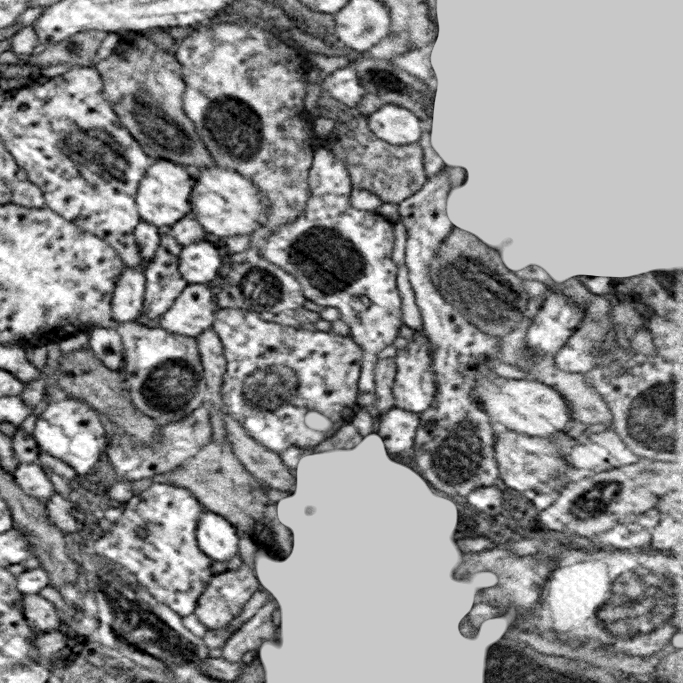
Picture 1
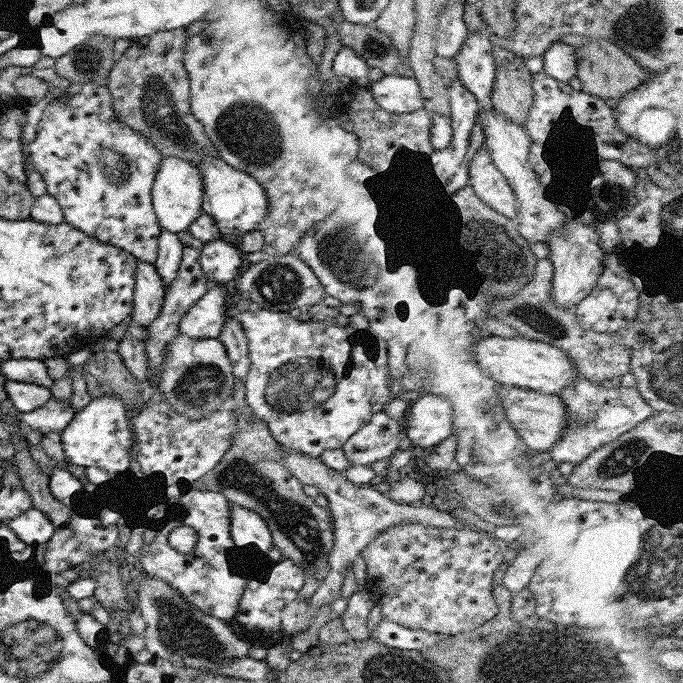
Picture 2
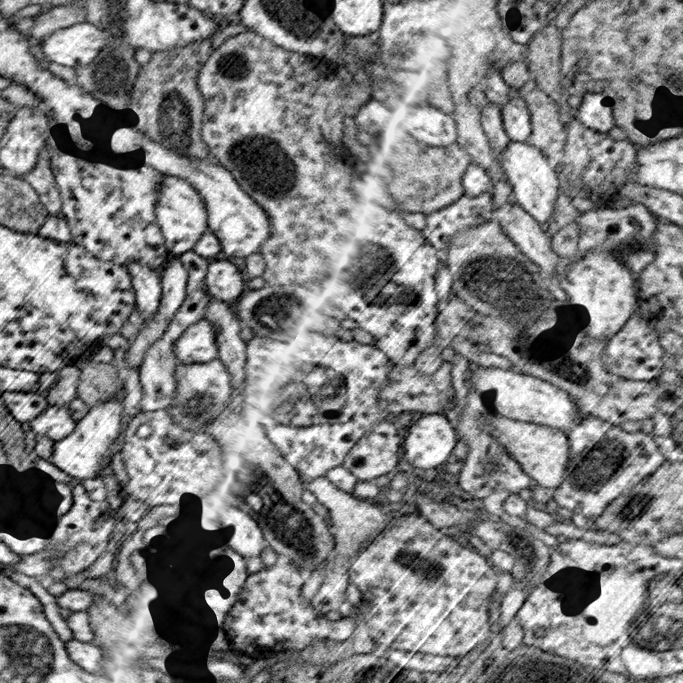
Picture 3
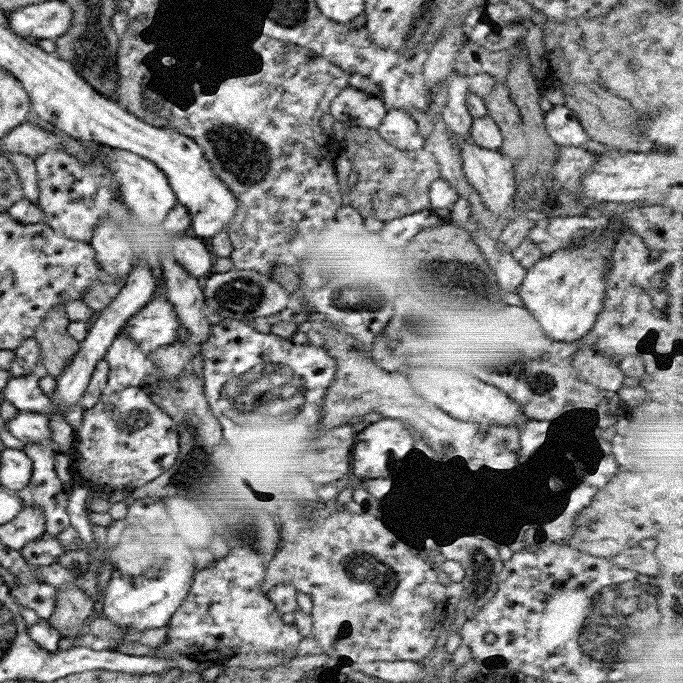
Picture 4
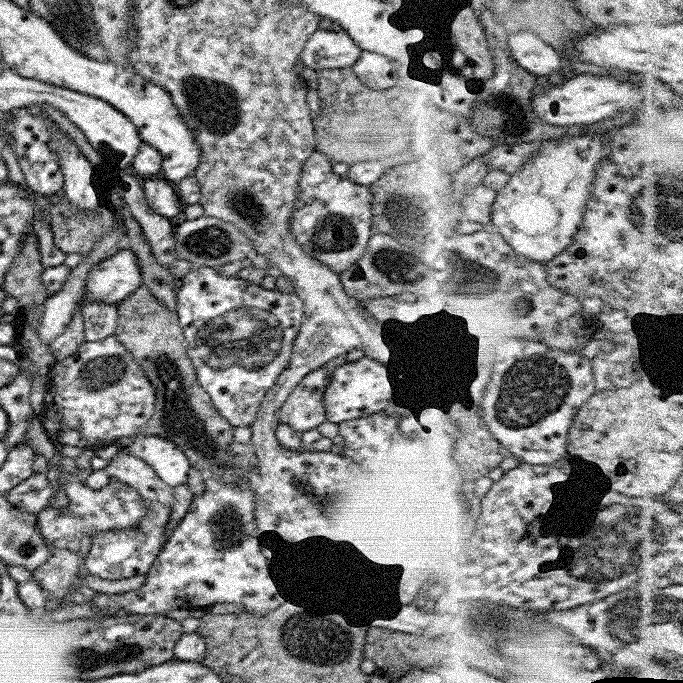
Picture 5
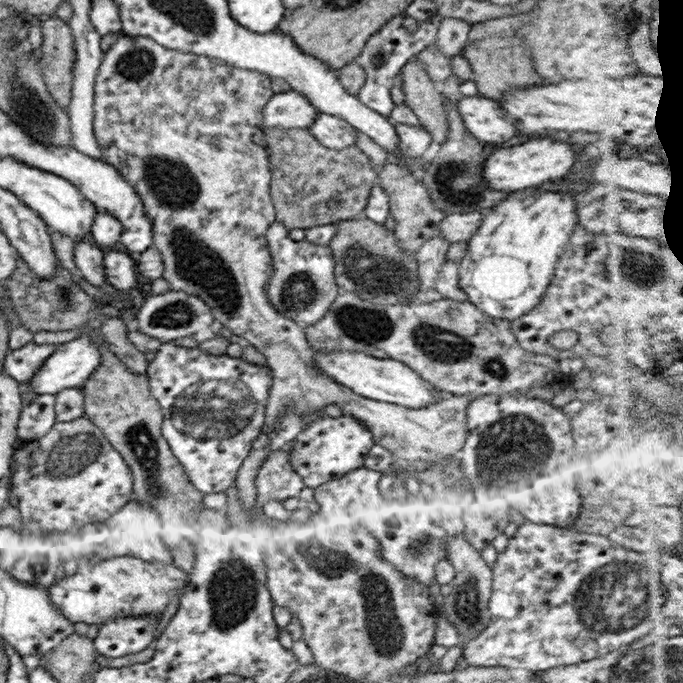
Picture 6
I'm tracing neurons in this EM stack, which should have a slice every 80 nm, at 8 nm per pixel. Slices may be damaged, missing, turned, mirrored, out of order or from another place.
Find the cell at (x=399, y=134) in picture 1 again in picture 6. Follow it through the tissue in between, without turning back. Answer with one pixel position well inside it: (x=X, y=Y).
(x=335, y=133)

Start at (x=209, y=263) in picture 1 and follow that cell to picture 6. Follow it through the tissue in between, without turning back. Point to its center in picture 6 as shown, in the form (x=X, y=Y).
(x=120, y=270)

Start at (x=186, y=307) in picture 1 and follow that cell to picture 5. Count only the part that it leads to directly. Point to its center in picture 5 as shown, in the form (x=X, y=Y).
(x=113, y=281)

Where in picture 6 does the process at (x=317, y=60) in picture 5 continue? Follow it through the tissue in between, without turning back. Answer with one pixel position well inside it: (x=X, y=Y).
(x=286, y=110)

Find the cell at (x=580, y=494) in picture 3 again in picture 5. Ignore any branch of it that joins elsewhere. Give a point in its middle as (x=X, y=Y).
(x=530, y=405)

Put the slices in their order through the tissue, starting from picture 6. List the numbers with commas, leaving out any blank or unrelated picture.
6, 5, 4, 3, 2, 1

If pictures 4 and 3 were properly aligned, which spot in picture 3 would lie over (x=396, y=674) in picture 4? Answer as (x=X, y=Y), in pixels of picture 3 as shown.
(x=448, y=669)

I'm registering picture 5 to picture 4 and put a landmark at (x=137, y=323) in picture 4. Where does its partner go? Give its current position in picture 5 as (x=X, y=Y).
(x=111, y=271)

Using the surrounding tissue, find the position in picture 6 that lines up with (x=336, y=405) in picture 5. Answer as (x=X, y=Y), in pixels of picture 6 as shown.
(x=313, y=468)

